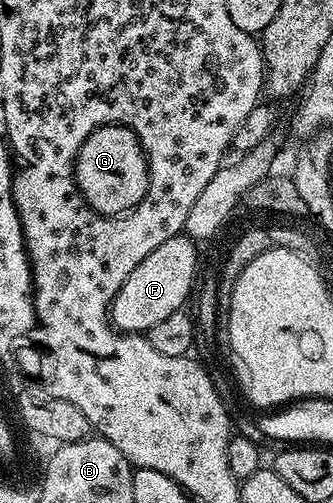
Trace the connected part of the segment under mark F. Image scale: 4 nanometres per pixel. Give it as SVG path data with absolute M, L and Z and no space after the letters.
M189 236L169 238L132 268L132 276L124 280L110 304L110 321L115 330L123 334L142 334L187 305L186 297L190 289L195 289L194 273L198 270L198 250L194 246L197 246L195 239Z

